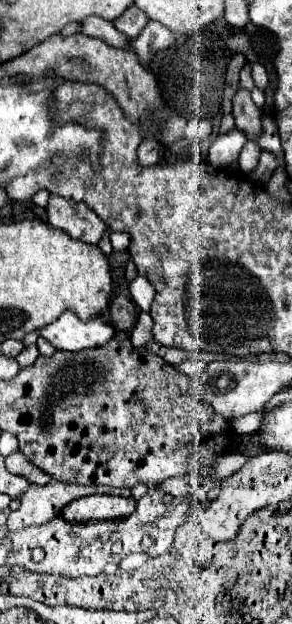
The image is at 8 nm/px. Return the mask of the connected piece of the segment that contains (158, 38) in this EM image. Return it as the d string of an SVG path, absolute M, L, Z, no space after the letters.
M150 20L144 26L144 30L130 42L130 50L140 58L142 66L148 68L148 64L154 60L156 52L170 48L172 44L174 44L174 34L160 22Z

